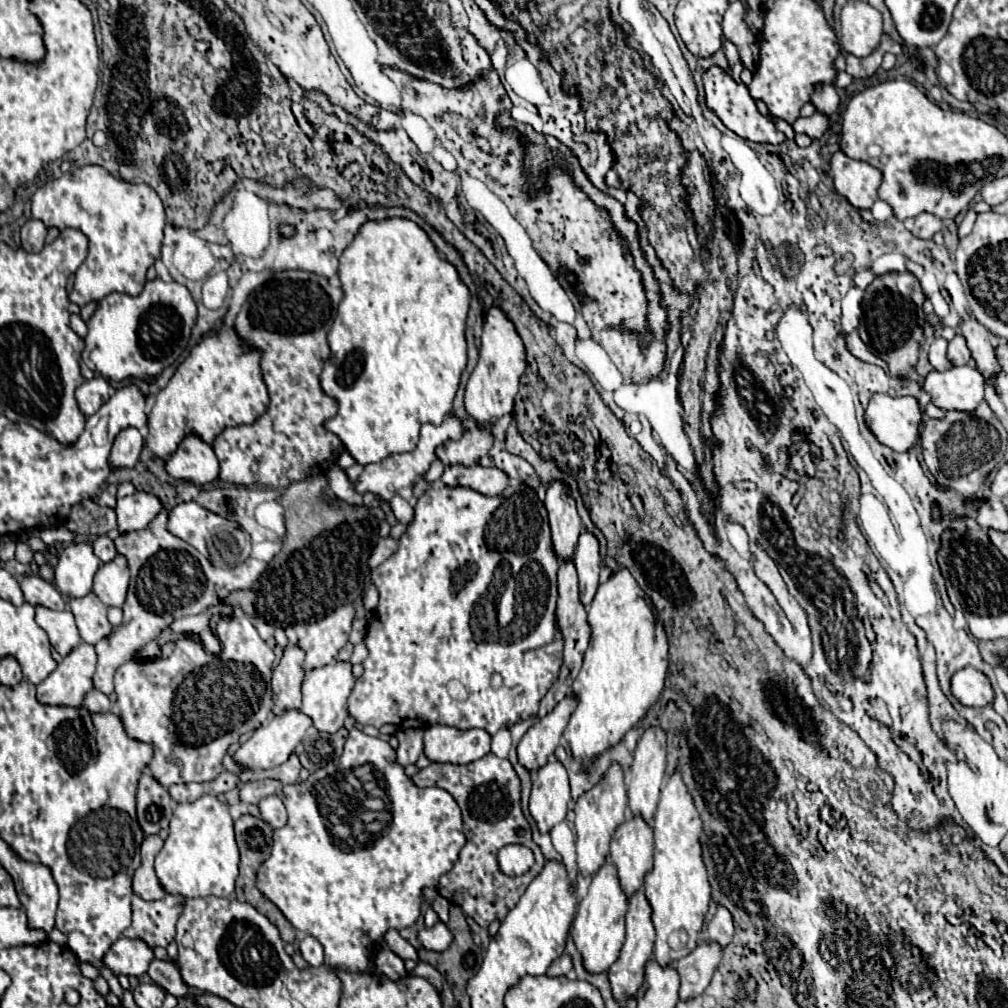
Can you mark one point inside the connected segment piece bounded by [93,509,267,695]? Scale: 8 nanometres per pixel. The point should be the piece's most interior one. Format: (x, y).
(168, 576)

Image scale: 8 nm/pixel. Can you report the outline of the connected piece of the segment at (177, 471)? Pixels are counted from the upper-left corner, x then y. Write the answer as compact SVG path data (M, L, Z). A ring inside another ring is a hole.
M187 433L177 449L165 459L165 471L175 479L205 485L217 479L219 463L209 443L195 433Z

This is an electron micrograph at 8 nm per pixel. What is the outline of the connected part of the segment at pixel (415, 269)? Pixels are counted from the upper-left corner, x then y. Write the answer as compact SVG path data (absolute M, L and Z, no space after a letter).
M389 217L389 219L383 219L383 221L365 221L359 227L359 231L355 233L355 239L345 247L345 251L339 257L339 279L341 279L341 287L343 287L345 295L343 295L343 301L339 303L339 313L335 317L335 323L333 323L331 331L329 331L331 355L325 361L323 373L321 373L321 387L325 389L327 395L337 399L339 411L337 411L337 415L333 419L329 419L325 423L325 427L329 431L333 431L343 441L345 449L353 455L353 459L357 463L369 465L369 463L379 463L387 455L405 453L405 451L415 449L417 439L419 439L419 427L423 423L439 425L445 419L445 415L451 413L453 397L455 397L455 391L459 387L461 373L463 373L463 369L467 365L465 321L467 321L471 291L461 281L459 271L455 269L455 265L449 263L447 259L441 259L437 247L429 239L429 235L417 223L413 223L413 221L405 219L405 217Z

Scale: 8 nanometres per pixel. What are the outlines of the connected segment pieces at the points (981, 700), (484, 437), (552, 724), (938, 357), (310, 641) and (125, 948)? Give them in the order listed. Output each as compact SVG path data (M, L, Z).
M963 667L953 673L951 695L959 703L969 707L985 707L993 701L993 689L989 685L989 679L973 667Z
M475 427L465 431L465 435L457 441L445 441L437 449L437 457L445 465L473 465L477 463L489 449L493 447L493 435L485 427Z
M565 695L565 699L561 699L551 713L547 713L543 719L539 719L527 729L521 743L517 745L521 765L535 773L547 763L547 759L555 753L575 707L577 699L573 695Z
M937 337L931 347L929 347L929 363L937 369L937 371L945 371L951 367L949 359L947 359L947 341L943 337Z
M341 605L327 617L311 623L295 623L298 645L305 649L305 671L331 663L339 649L349 641L351 621L355 617L353 605Z
M119 937L111 949L105 953L103 963L115 973L115 975L143 975L149 969L149 963L153 961L153 949L143 939L127 939Z

